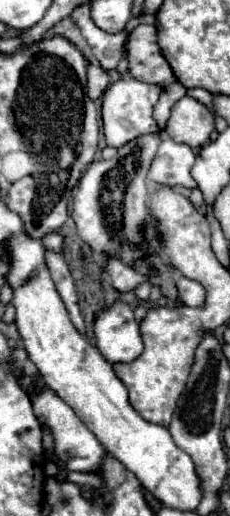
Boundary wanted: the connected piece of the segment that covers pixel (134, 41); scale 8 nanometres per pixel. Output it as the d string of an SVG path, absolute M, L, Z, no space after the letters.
M138 25L128 37L128 61L130 61L130 75L138 81L154 83L154 85L168 85L176 77L160 53L156 27L154 25Z

